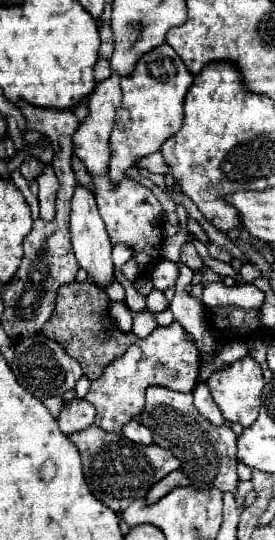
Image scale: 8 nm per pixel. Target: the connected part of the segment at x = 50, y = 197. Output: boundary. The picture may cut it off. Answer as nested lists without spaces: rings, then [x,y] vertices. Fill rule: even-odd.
[[[43,165],[43,173],[37,177],[37,185],[39,185],[39,205],[41,205],[39,215],[49,219],[49,217],[53,217],[55,193],[59,189],[59,181],[57,181],[57,175],[51,165]]]

